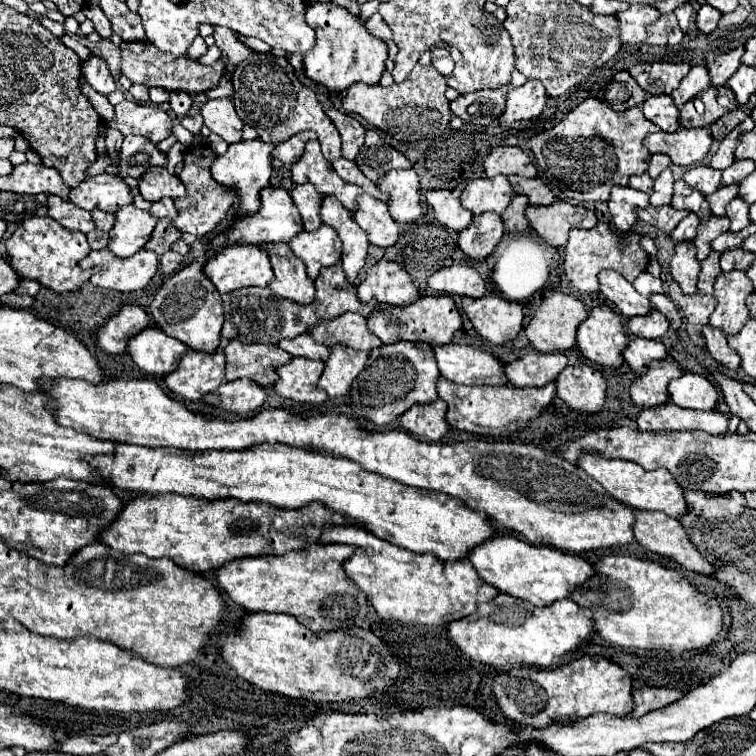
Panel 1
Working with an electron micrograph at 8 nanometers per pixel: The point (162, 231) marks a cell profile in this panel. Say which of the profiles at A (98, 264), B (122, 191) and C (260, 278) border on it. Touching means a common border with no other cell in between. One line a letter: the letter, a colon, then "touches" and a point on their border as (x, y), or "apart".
A: touches (152, 251)
B: apart
C: apart

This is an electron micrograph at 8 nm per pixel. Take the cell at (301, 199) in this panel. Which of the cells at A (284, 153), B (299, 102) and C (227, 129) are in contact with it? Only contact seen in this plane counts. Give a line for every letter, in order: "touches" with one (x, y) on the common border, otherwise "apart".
A: apart
B: apart
C: apart

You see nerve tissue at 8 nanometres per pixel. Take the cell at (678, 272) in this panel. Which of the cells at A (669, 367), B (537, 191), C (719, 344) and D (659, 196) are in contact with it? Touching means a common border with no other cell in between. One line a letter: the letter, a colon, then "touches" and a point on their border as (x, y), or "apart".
A: apart
B: apart
C: apart
D: apart

